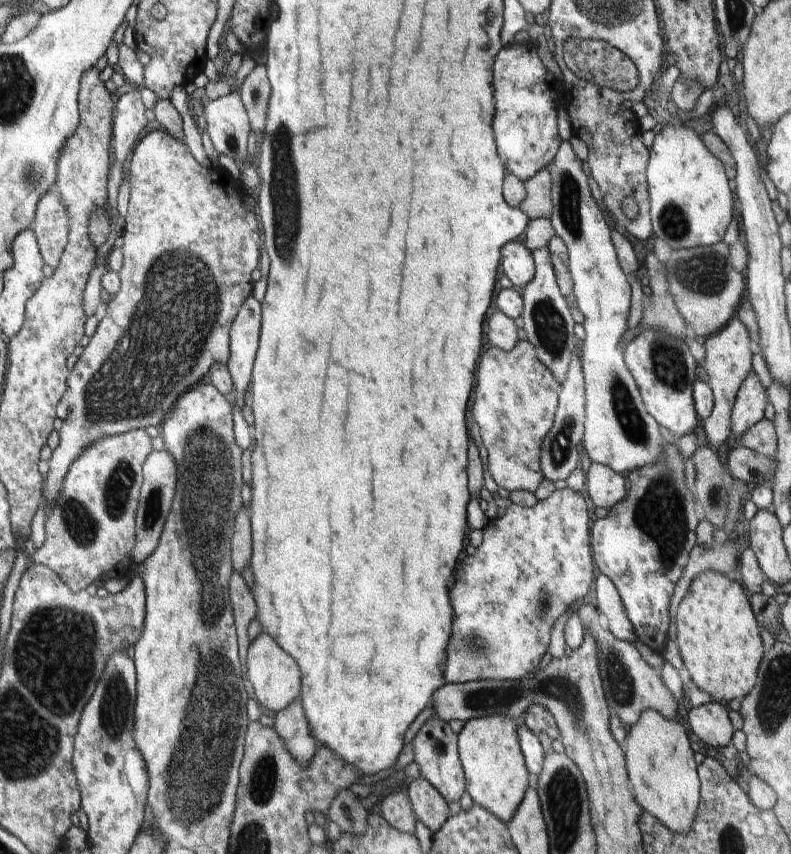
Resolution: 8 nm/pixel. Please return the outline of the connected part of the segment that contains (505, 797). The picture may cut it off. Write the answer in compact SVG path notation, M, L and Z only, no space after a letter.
M499 714L467 720L457 734L457 751L465 774L465 790L473 802L507 824L522 802L530 776L514 720Z

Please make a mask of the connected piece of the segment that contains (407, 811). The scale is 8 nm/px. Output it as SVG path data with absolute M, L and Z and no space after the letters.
M392 792L381 802L381 815L399 831L415 835L416 816L411 807L411 800L403 792Z

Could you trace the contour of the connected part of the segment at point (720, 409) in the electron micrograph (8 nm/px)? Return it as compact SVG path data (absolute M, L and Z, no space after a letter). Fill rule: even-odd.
M735 316L729 320L729 323L722 330L708 337L704 344L707 353L703 368L707 372L708 386L713 392L714 404L712 412L705 420L703 427L707 441L712 446L720 446L724 442L733 441L731 427L732 409L742 381L753 370L752 357L755 349L745 325Z

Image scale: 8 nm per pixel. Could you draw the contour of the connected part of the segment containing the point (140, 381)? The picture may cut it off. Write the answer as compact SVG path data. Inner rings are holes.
M154 130L136 144L128 172L130 172L128 179L129 203L126 208L126 214L124 214L124 218L121 221L120 232L122 240L124 240L122 248L123 265L120 272L117 273L121 280L121 287L113 296L113 299L108 302L106 315L99 322L94 335L90 337L83 354L78 357L74 367L69 371L66 386L68 386L68 398L74 404L72 404L72 408L69 408L66 418L63 419L63 424L59 431L59 444L51 452L51 457L48 460L49 469L47 476L42 483L41 496L42 502L46 505L45 510L47 514L52 510L55 498L62 490L63 480L69 471L70 465L82 454L85 448L104 437L113 437L134 429L145 429L148 426L159 428L180 394L185 393L188 389L196 386L196 384L206 381L210 367L215 362L227 364L230 356L230 327L244 299L252 295L253 281L250 274L252 274L252 270L258 268L258 263L260 262L260 228L258 228L256 221L258 211L252 213L245 206L245 198L248 197L248 194L254 195L254 193L242 186L240 182L233 180L224 169L220 170L214 167L209 169L202 166L192 156L185 143L173 139L166 130ZM112 338L114 338L114 374L112 374Z

